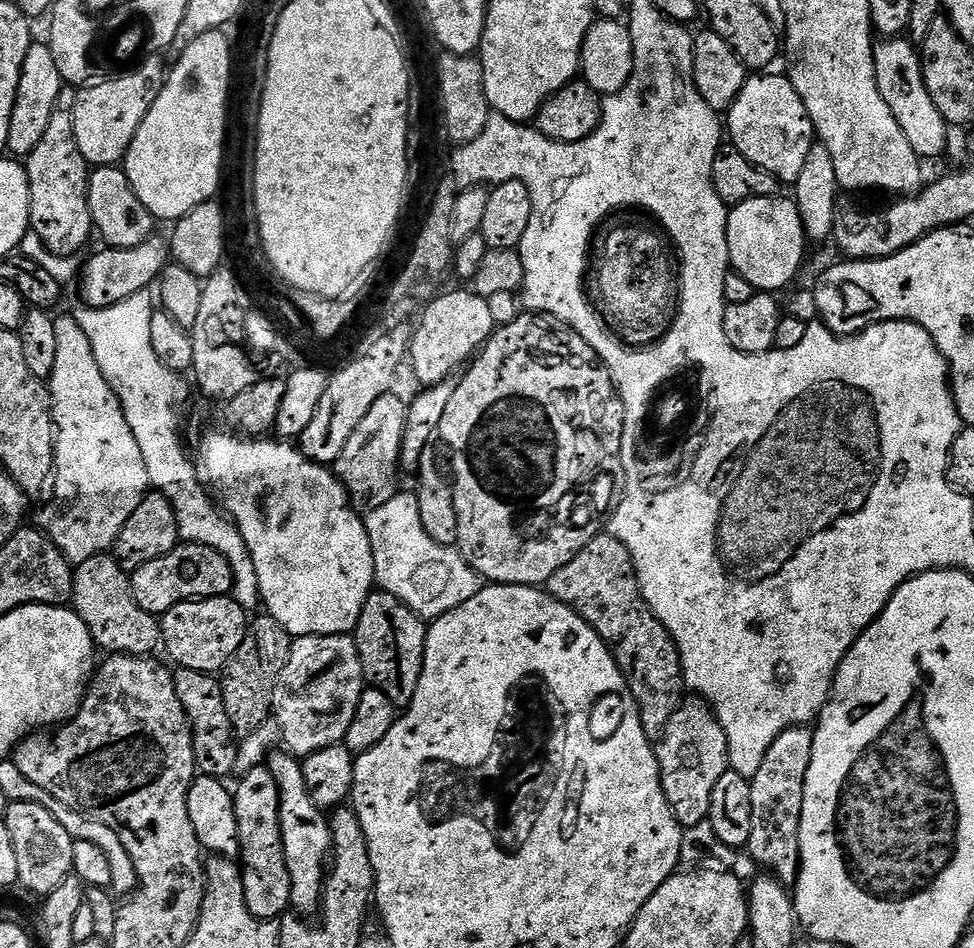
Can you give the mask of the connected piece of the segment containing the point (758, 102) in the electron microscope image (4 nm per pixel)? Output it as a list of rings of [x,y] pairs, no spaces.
[[[752,74],[726,113],[726,136],[754,166],[774,174],[781,185],[795,185],[814,143],[812,119],[787,75]]]

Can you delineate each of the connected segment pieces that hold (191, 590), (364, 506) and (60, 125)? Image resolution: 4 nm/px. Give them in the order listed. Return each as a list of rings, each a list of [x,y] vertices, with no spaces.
[[[181,542],[177,544],[170,554],[162,554],[162,558],[154,558],[154,562],[146,562],[146,566],[138,566],[136,572],[131,573],[132,589],[134,598],[142,610],[146,610],[157,618],[163,617],[165,612],[169,612],[174,606],[178,606],[187,600],[205,600],[211,596],[226,596],[231,593],[234,574],[230,568],[230,562],[205,544],[190,544]]]
[[[395,391],[387,392],[383,400],[370,406],[370,414],[358,422],[358,430],[350,434],[346,450],[334,465],[336,476],[348,490],[351,503],[360,510],[371,510],[390,502],[398,491],[396,476],[401,475],[400,451],[404,449],[404,435],[408,425],[407,407],[396,397]]]
[[[72,86],[61,87],[56,103],[56,113],[50,118],[50,126],[26,157],[28,181],[30,182],[30,228],[42,238],[48,251],[59,256],[75,257],[76,251],[94,236],[90,198],[88,197],[88,178],[90,165],[76,145],[74,138],[74,102],[77,89]]]

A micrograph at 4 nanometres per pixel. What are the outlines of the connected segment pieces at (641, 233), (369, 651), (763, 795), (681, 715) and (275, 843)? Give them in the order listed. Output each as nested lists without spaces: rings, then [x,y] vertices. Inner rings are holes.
[[[636,202],[632,208],[624,208],[622,214],[609,212],[606,223],[599,229],[594,243],[590,248],[590,262],[598,262],[602,266],[590,266],[598,268],[598,276],[586,276],[586,282],[596,282],[593,308],[604,318],[604,323],[611,330],[618,330],[622,334],[622,342],[629,348],[648,348],[658,343],[670,330],[674,330],[674,322],[682,310],[682,280],[686,281],[686,259],[672,252],[672,240],[664,238],[664,226],[666,222],[660,220],[658,212],[652,212],[646,204]],[[630,332],[642,332],[652,334],[652,338],[626,338]]]
[[[374,590],[362,606],[354,639],[364,679],[371,687],[382,690],[382,694],[386,694],[386,698],[390,698],[390,702],[398,710],[407,708],[418,690],[428,630],[429,625],[418,613],[410,610],[410,606],[406,606],[389,592]]]
[[[808,726],[787,728],[766,750],[766,758],[762,758],[762,766],[758,766],[758,774],[751,776],[750,790],[750,838],[746,852],[752,855],[756,864],[761,864],[767,875],[776,877],[785,886],[795,885],[800,876],[800,827],[802,826],[802,794],[806,786],[806,770],[810,770],[810,754],[814,750],[813,729]]]
[[[685,699],[659,737],[655,749],[662,790],[681,828],[692,828],[707,821],[710,814],[710,794],[714,794],[718,778],[722,778],[722,774],[730,770],[728,739],[716,713],[703,699]]]
[[[261,766],[250,770],[244,776],[239,777],[240,785],[234,788],[234,814],[238,818],[238,834],[240,835],[240,855],[239,863],[242,865],[240,869],[240,877],[242,878],[242,886],[244,887],[244,897],[246,898],[246,906],[250,910],[250,914],[254,914],[254,918],[259,920],[279,921],[280,917],[285,915],[292,908],[292,883],[290,882],[290,870],[286,870],[286,854],[282,844],[282,826],[280,825],[280,795],[278,794],[278,782],[274,782],[274,774],[266,766]]]

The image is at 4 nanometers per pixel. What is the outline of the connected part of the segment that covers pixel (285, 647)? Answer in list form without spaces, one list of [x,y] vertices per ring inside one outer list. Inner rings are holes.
[[[261,614],[257,620],[255,617],[249,623],[246,638],[242,638],[242,646],[238,646],[236,653],[228,659],[228,665],[222,669],[220,689],[224,712],[230,714],[232,730],[237,737],[249,736],[272,716],[276,680],[290,658],[292,642],[293,637],[274,617]]]

